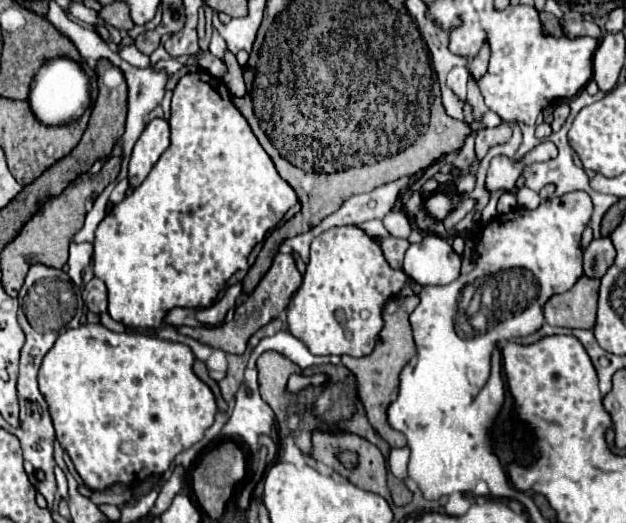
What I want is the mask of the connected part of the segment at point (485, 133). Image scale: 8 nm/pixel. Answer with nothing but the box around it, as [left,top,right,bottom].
[476,122,512,158]

